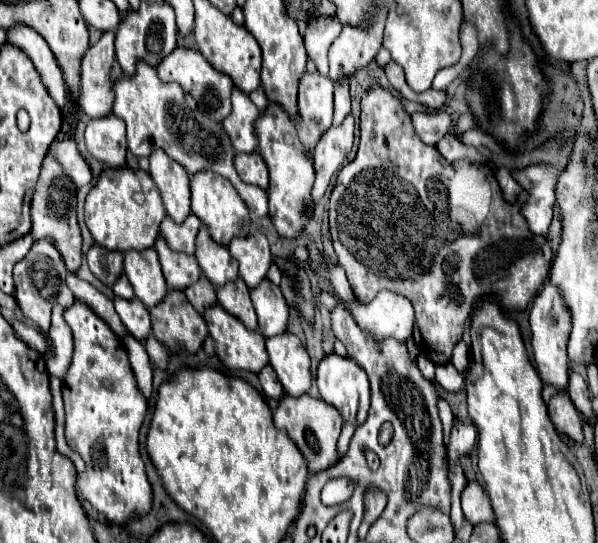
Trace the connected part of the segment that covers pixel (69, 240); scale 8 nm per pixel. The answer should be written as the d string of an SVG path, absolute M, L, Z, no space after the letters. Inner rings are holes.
M50 154L46 156L46 160L42 164L42 172L40 172L30 208L32 208L34 240L50 238L54 242L54 246L58 248L58 252L62 254L68 270L70 272L78 270L80 260L82 260L82 236L80 236L80 228L76 222L76 188Z

